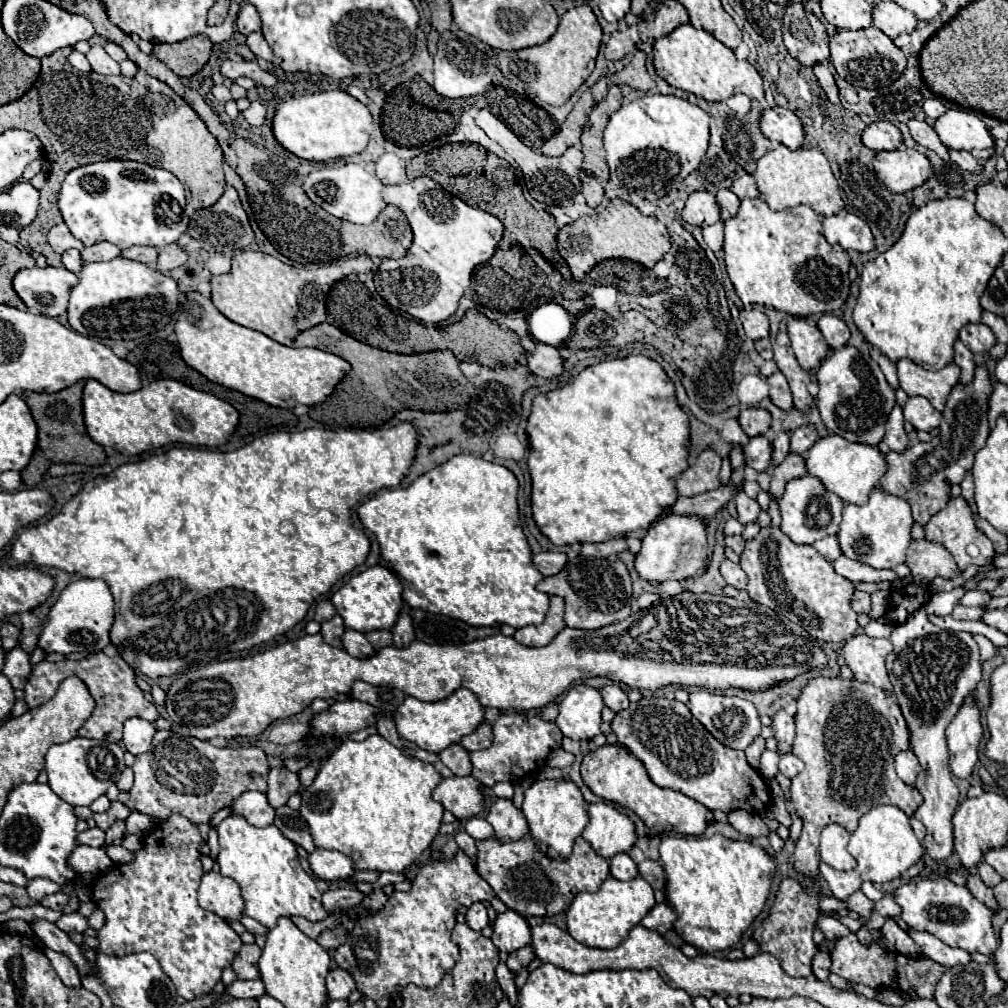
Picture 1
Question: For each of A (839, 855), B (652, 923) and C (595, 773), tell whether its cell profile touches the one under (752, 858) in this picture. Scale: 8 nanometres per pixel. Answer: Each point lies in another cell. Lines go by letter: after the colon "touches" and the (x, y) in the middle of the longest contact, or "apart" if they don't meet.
A: apart
B: touches (674, 912)
C: touches (683, 834)

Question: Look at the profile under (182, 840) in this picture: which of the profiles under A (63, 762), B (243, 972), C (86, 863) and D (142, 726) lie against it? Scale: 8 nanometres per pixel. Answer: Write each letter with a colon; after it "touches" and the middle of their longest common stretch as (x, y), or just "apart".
A: apart
B: touches (236, 954)
C: touches (104, 872)
D: apart

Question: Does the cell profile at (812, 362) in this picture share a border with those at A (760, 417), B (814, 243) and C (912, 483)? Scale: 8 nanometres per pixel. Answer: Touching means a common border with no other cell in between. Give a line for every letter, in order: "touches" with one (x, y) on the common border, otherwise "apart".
A: apart
B: touches (799, 316)
C: apart

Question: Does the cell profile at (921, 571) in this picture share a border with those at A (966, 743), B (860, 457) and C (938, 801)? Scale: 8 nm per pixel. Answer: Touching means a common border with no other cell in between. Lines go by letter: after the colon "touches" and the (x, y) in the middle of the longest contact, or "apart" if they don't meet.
A: apart
B: apart
C: touches (907, 621)

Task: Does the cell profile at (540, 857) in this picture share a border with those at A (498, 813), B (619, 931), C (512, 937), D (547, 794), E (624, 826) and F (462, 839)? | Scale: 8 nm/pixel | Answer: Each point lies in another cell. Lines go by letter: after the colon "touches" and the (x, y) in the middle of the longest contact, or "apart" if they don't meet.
A: touches (510, 839)
B: touches (586, 891)
C: touches (518, 913)
D: touches (547, 853)
E: touches (592, 848)
F: touches (475, 851)

